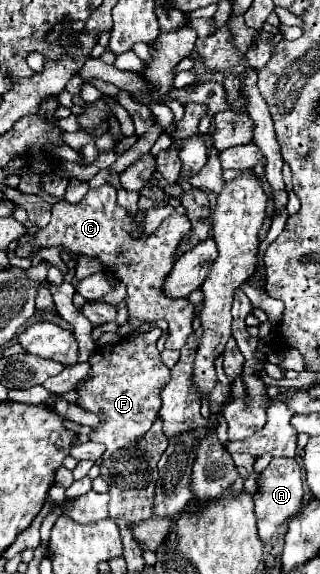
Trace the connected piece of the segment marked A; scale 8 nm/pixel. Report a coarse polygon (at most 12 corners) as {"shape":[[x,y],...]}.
{"shape":[[274,457],[260,473],[258,535],[272,539],[302,509],[300,465]]}

